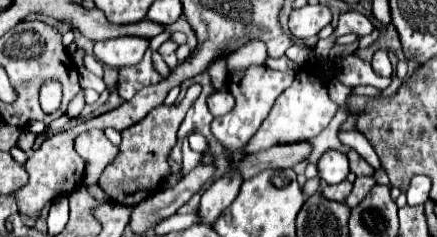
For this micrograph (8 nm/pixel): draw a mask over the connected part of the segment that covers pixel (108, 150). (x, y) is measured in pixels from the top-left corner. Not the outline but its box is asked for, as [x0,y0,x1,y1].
[75,130,119,185]

